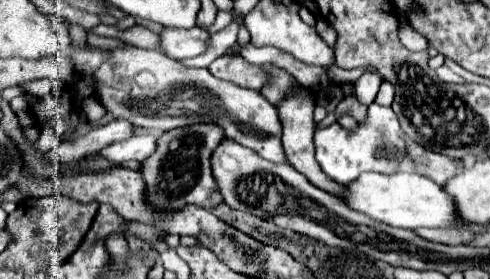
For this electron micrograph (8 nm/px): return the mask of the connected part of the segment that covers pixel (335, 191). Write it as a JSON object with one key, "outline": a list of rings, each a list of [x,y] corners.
{"outline":[[[296,89],[292,93],[286,95],[286,99],[278,105],[278,111],[280,111],[280,119],[282,119],[282,125],[284,125],[284,137],[282,137],[282,143],[284,143],[284,151],[286,151],[286,157],[290,161],[290,165],[300,171],[306,179],[310,179],[312,185],[320,187],[322,191],[328,191],[336,197],[344,197],[344,185],[338,185],[336,181],[328,179],[320,165],[316,163],[315,159],[315,145],[314,145],[314,132],[316,130],[316,124],[312,119],[312,111],[314,111],[314,99],[308,95],[308,91],[304,89]]]}

